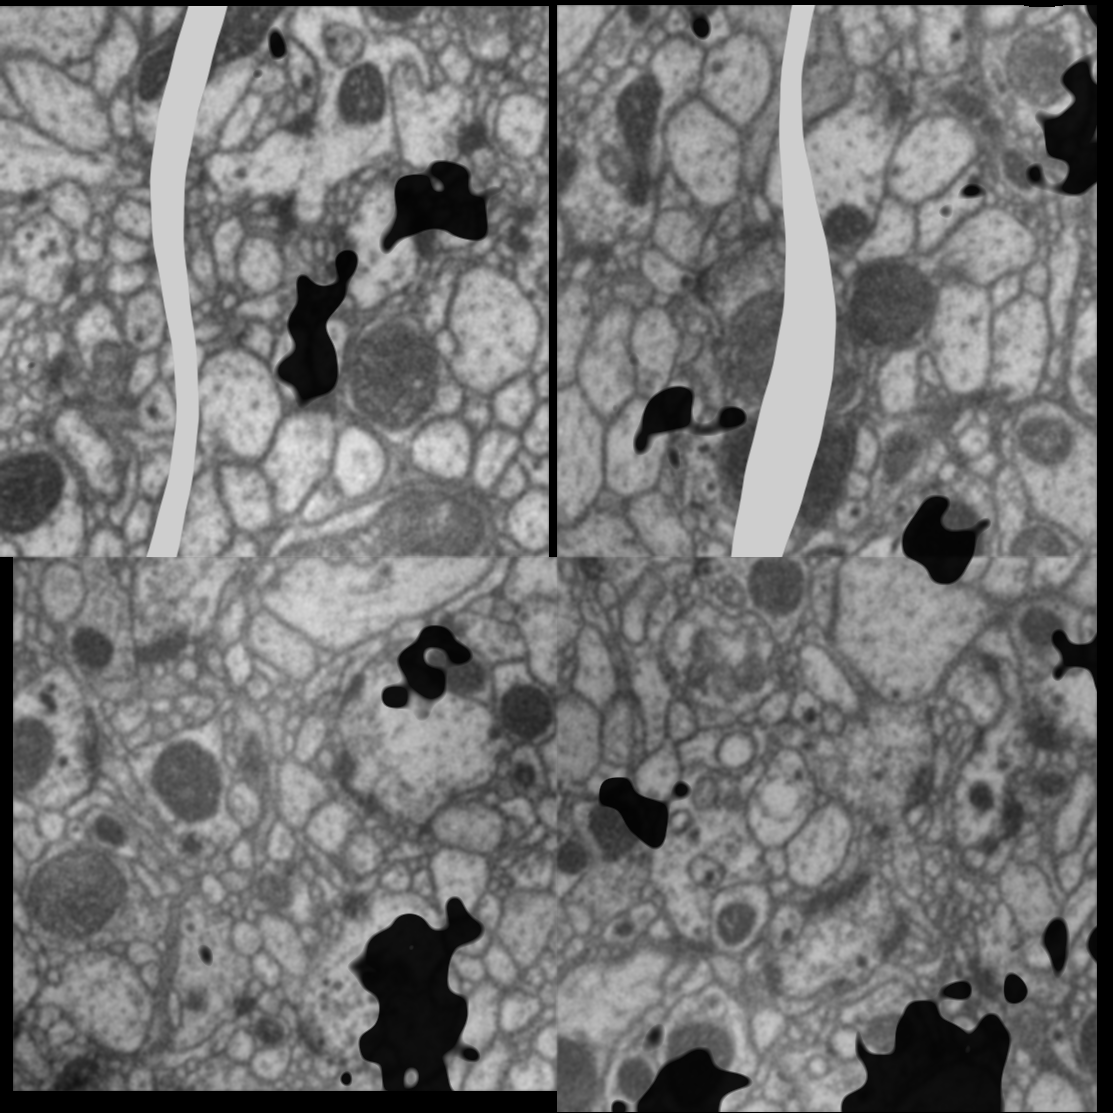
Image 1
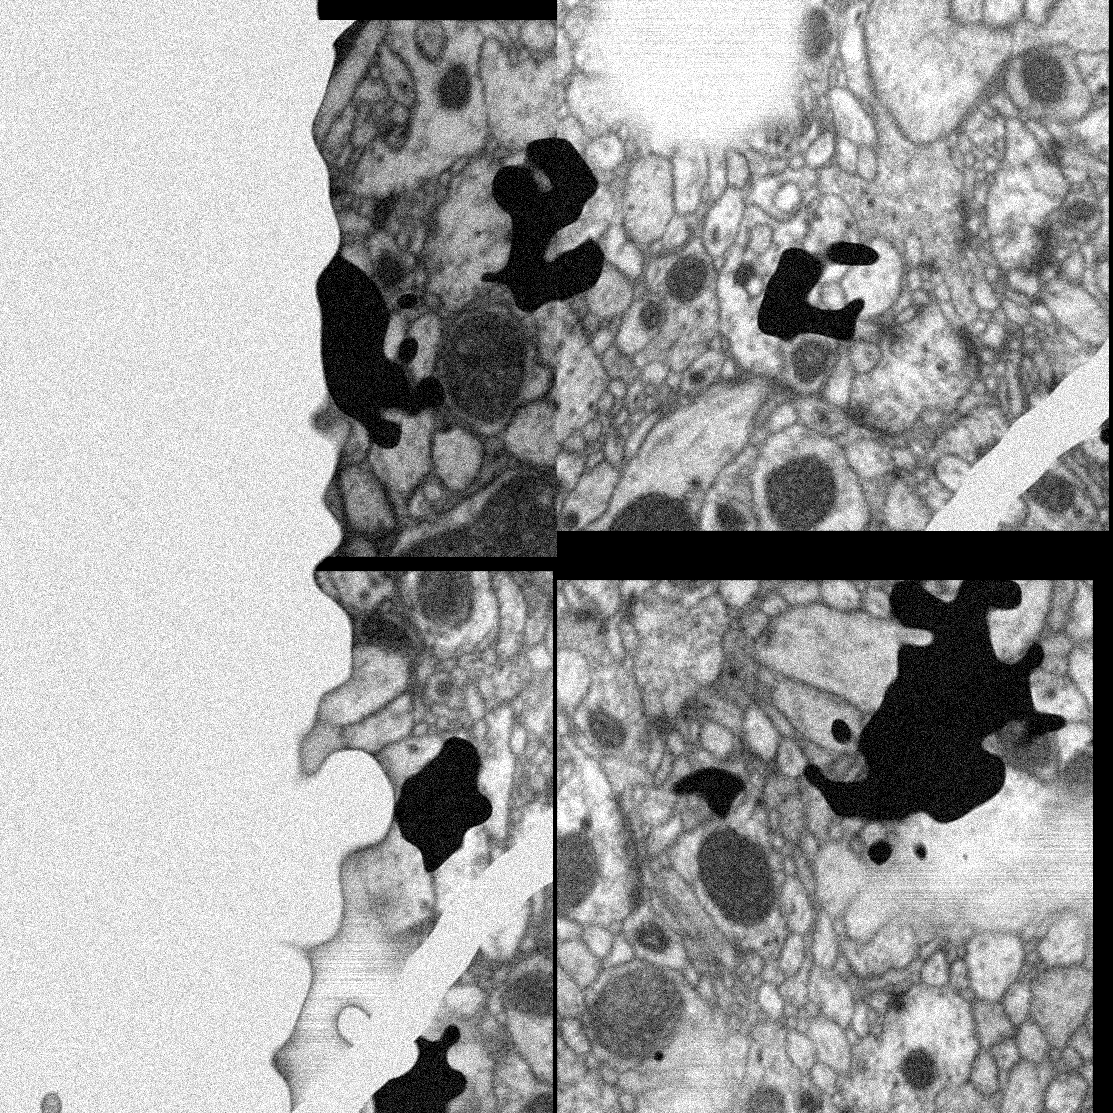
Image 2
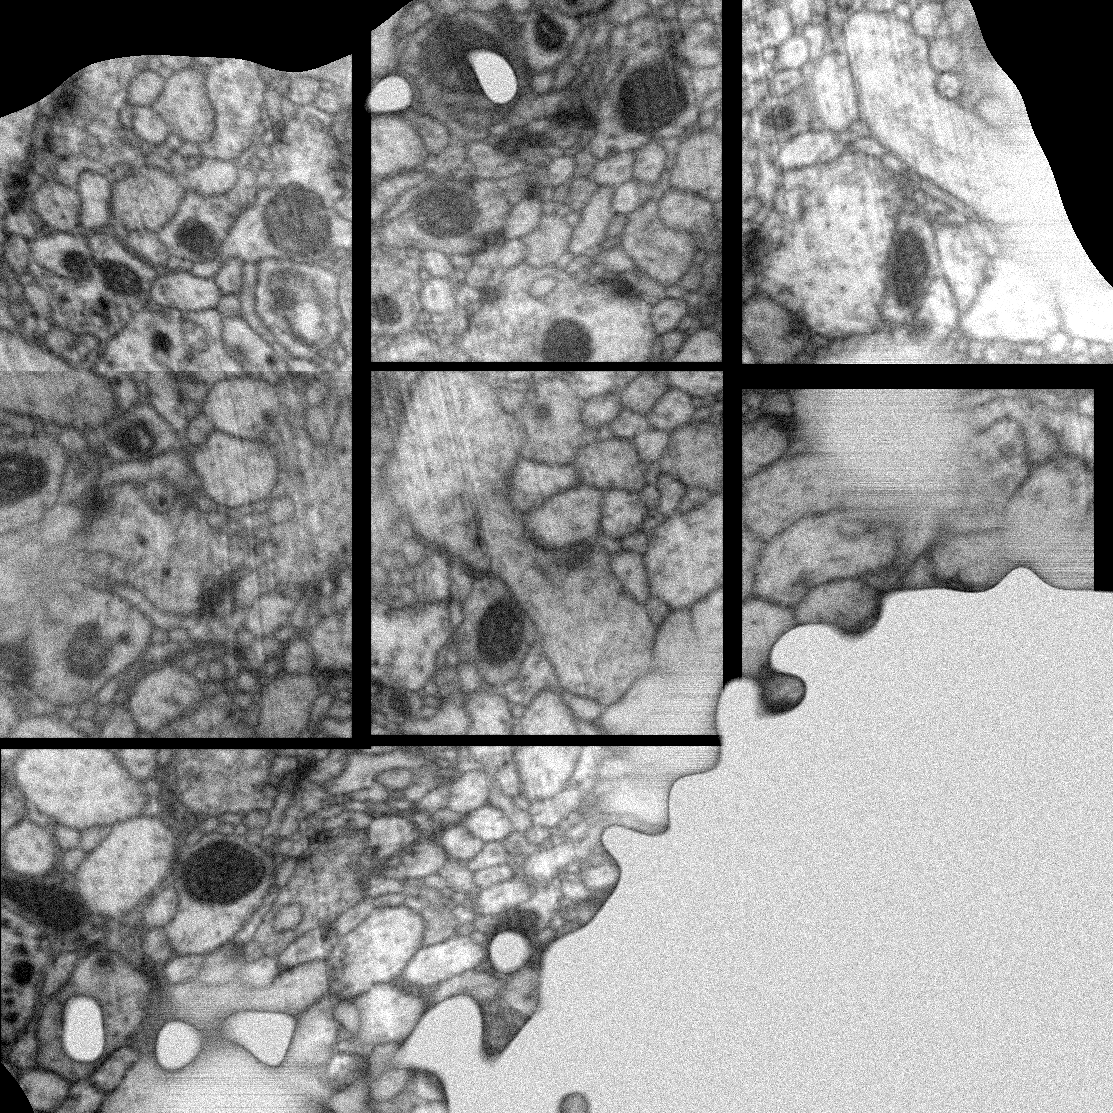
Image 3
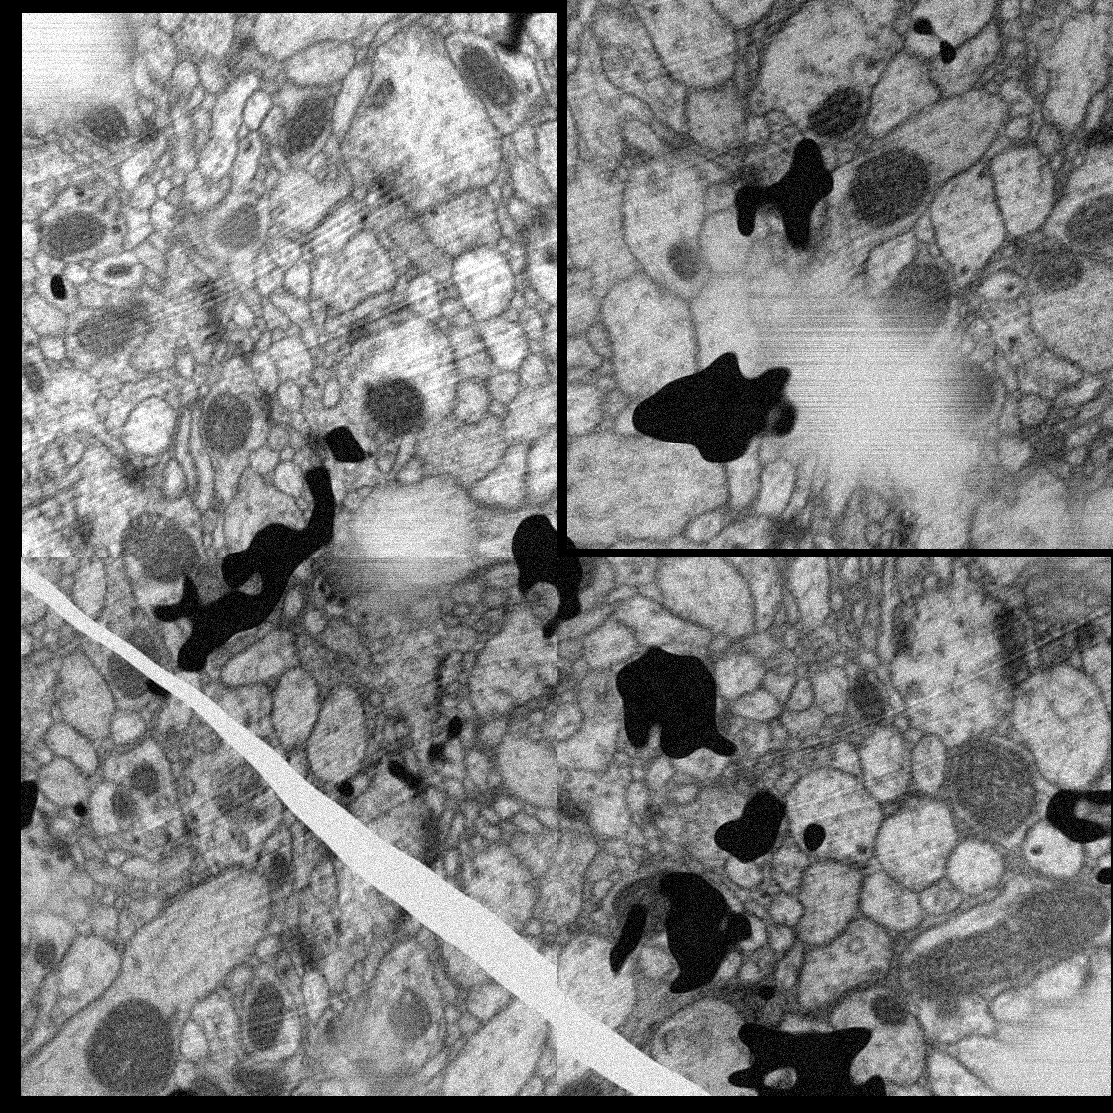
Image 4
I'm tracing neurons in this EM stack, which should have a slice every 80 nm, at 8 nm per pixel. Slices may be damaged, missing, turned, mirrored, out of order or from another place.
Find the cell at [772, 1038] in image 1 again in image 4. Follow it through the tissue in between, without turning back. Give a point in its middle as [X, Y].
[315, 989]

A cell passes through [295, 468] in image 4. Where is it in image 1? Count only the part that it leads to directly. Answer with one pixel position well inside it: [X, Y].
[270, 1064]

